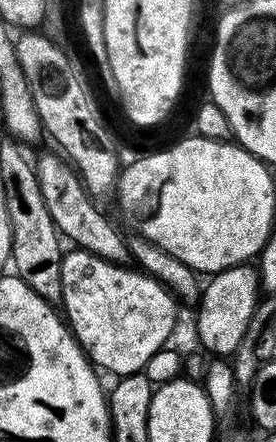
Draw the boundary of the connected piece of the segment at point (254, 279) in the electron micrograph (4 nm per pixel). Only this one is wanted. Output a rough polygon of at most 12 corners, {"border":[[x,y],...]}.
{"border":[[242,265],[204,284],[197,335],[229,355],[247,333],[259,275]]}

